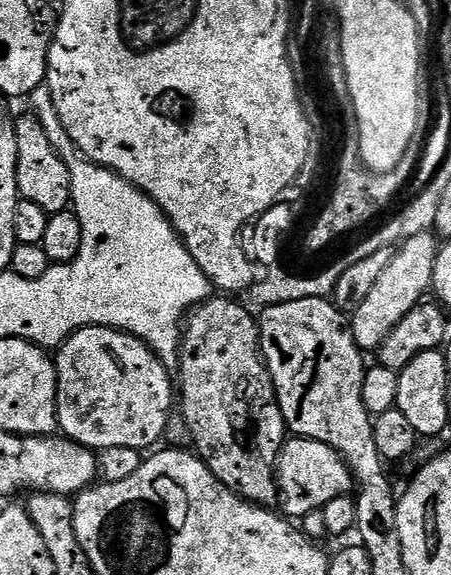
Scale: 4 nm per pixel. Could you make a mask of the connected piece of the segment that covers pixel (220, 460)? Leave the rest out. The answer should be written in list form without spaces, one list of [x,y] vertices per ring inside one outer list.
[[[210,297],[194,307],[191,314],[183,323],[183,346],[181,349],[181,362],[179,364],[179,372],[181,371],[181,379],[179,375],[179,413],[185,418],[187,429],[193,438],[192,446],[195,448],[196,454],[201,456],[201,460],[208,465],[211,473],[215,473],[215,477],[219,477],[219,481],[223,485],[227,485],[227,489],[231,489],[240,499],[246,499],[248,503],[256,503],[259,507],[276,508],[279,503],[277,493],[277,459],[281,456],[281,449],[285,445],[287,438],[287,428],[285,418],[281,412],[281,406],[277,400],[277,390],[271,381],[271,373],[267,369],[265,359],[261,355],[261,328],[259,319],[256,314],[252,315],[247,308],[241,303],[236,303],[233,297]]]

